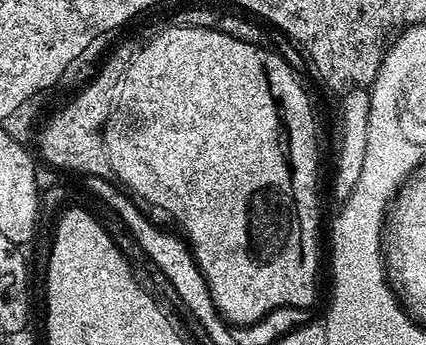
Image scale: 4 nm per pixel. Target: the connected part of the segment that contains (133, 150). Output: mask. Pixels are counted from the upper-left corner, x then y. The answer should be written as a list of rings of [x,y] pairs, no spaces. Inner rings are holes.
[[[178,23],[172,25],[172,29],[157,34],[140,53],[136,52],[132,56],[119,87],[119,96],[115,99],[115,108],[111,110],[103,129],[103,142],[114,180],[140,202],[148,201],[164,209],[183,228],[182,236],[207,280],[213,303],[232,326],[252,324],[275,308],[310,310],[315,301],[315,277],[307,270],[303,257],[307,261],[315,261],[319,257],[319,133],[315,130],[315,109],[311,106],[311,97],[306,87],[299,82],[298,75],[277,54],[266,53],[268,50],[264,46],[233,39],[233,35],[219,29],[198,29]],[[279,113],[283,116],[283,129],[287,132],[287,157],[279,142]]]

